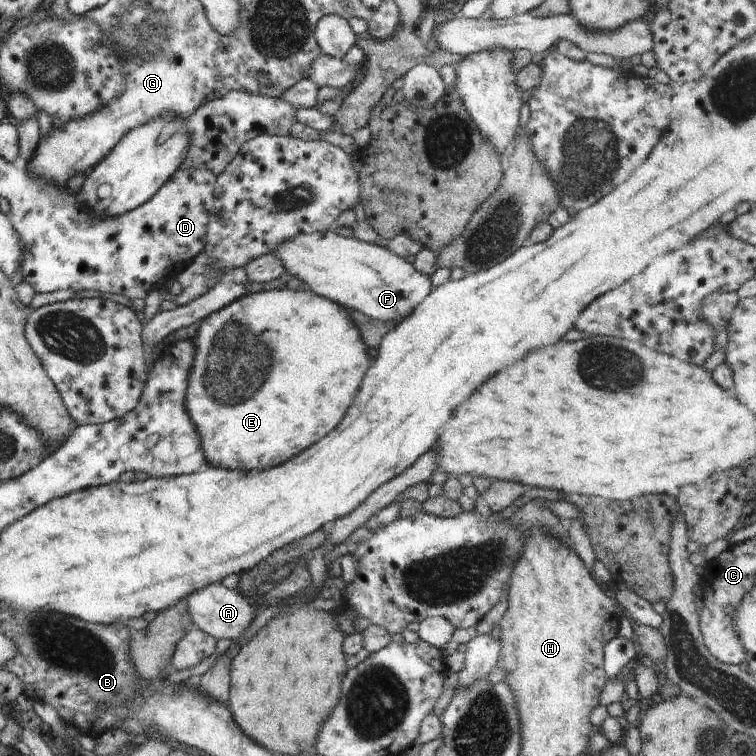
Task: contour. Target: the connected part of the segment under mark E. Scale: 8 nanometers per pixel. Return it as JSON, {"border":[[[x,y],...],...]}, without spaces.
{"border":[[[274,289],[241,296],[228,306],[204,318],[193,341],[196,346],[194,362],[192,370],[190,370],[184,402],[188,406],[191,421],[199,432],[202,450],[204,450],[208,464],[230,470],[248,472],[248,470],[266,470],[272,466],[284,464],[288,459],[300,454],[304,448],[307,449],[320,438],[324,438],[344,418],[348,406],[354,402],[354,398],[358,394],[358,388],[360,388],[362,378],[368,368],[368,356],[366,356],[368,346],[362,340],[358,328],[350,318],[349,309],[328,298],[318,296],[311,290]]]}

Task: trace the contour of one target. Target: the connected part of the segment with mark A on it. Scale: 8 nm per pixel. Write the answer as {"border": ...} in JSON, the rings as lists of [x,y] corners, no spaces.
{"border":[[[212,583],[206,588],[192,593],[183,600],[190,612],[193,623],[215,639],[228,638],[235,640],[250,626],[259,611],[252,606],[236,589],[228,589],[222,583]]]}

